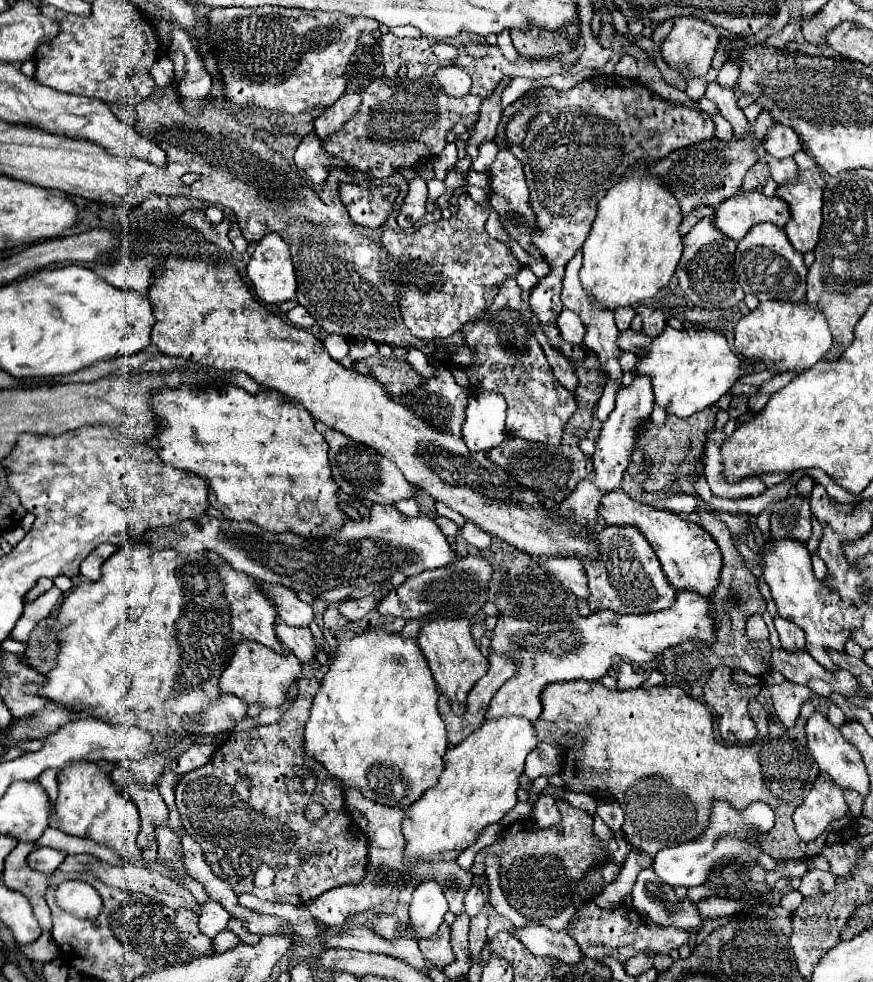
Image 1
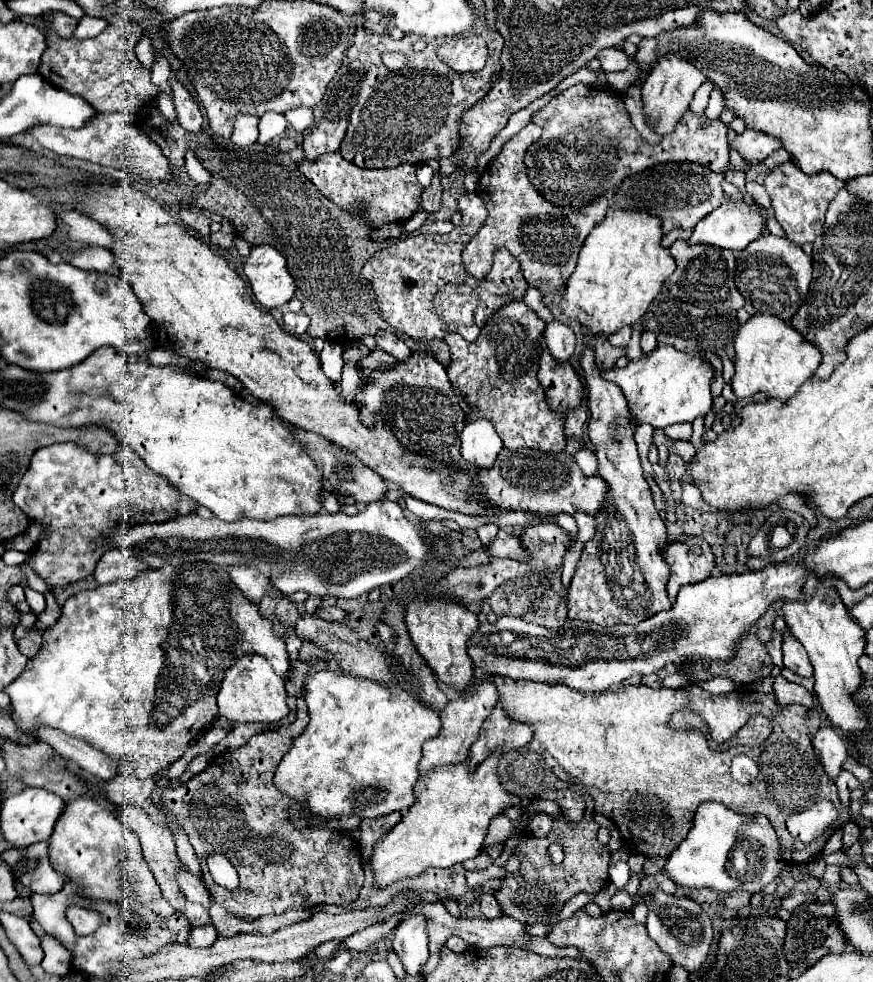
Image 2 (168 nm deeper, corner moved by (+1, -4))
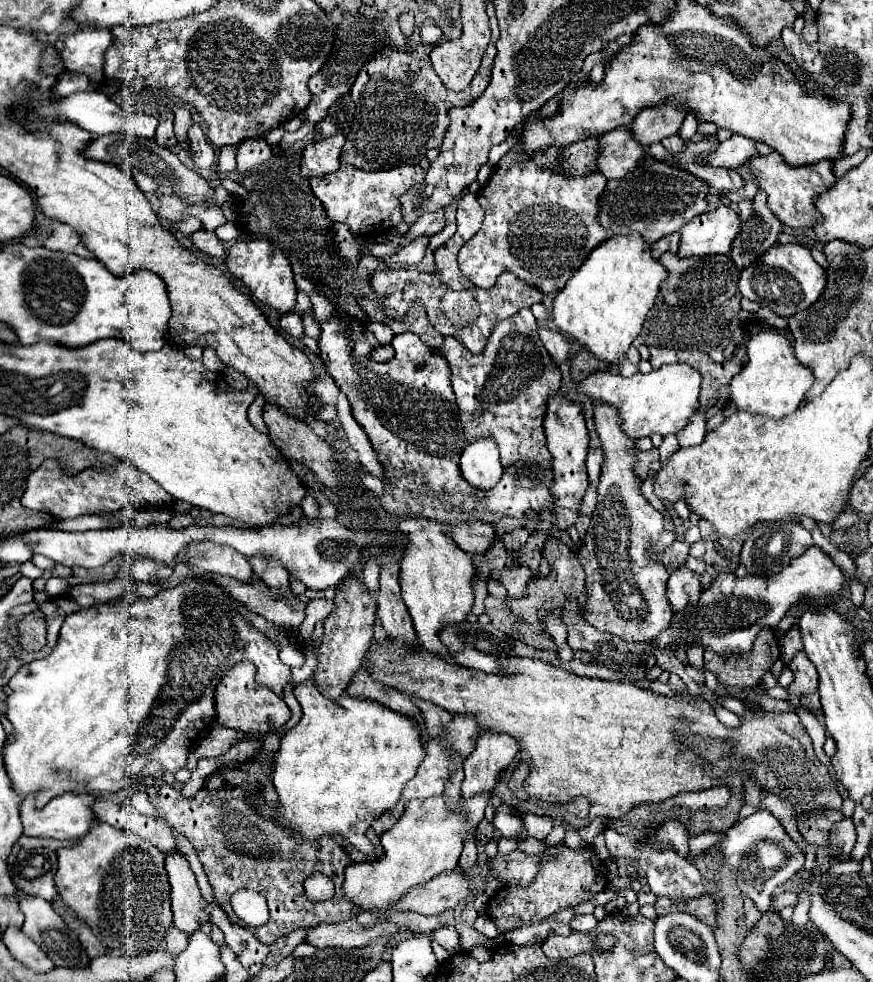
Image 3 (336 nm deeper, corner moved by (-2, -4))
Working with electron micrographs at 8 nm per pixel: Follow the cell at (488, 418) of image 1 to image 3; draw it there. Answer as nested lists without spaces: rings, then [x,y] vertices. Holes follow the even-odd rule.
[[[481,438],[469,444],[459,460],[461,476],[477,490],[493,488],[503,474],[503,466],[499,462],[499,450],[489,438]]]

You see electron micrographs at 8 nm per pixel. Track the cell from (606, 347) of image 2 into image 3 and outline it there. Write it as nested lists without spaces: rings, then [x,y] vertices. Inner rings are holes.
[[[581,350],[579,354],[573,356],[571,360],[571,380],[579,382],[581,378],[589,376],[591,372],[601,372],[601,370],[607,370],[609,366],[601,360],[597,360],[593,354],[589,354],[587,350]]]

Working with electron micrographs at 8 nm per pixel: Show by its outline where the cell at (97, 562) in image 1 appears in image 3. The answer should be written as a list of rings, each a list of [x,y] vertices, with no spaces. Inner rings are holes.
[[[151,558],[145,560],[137,560],[131,568],[129,568],[131,576],[139,582],[153,582],[153,580],[165,580],[173,574],[171,566],[161,566],[161,562],[153,562]]]

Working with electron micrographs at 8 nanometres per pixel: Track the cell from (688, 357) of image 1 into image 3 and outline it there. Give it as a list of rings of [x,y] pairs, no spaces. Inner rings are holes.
[[[667,364],[649,374],[637,372],[631,378],[611,372],[595,372],[577,384],[577,392],[589,396],[591,402],[601,400],[613,406],[619,412],[621,430],[625,432],[625,436],[637,440],[643,436],[649,438],[653,434],[667,436],[683,430],[687,420],[697,412],[699,386],[701,386],[701,376],[697,370],[693,370],[687,364]]]

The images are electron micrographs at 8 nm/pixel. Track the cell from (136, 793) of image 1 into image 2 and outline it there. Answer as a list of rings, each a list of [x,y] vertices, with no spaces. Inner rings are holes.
[[[118,804],[116,806],[118,812],[122,814],[122,822],[126,822],[134,834],[140,838],[140,844],[142,844],[142,856],[146,860],[146,864],[150,866],[152,874],[154,874],[154,880],[158,882],[160,890],[162,890],[162,896],[170,902],[170,906],[176,910],[176,912],[182,912],[184,910],[184,898],[178,890],[178,882],[176,882],[176,870],[178,870],[178,856],[176,856],[176,846],[174,846],[174,838],[172,838],[172,832],[162,826],[162,824],[156,824],[154,820],[150,820],[150,816],[140,810],[138,806],[130,806],[130,804]]]

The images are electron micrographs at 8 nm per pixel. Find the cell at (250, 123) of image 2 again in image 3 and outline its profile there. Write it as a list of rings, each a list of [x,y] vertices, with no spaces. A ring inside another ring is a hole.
[[[225,146],[221,148],[218,156],[217,170],[219,173],[226,173],[228,171],[233,171],[236,168],[236,146]]]

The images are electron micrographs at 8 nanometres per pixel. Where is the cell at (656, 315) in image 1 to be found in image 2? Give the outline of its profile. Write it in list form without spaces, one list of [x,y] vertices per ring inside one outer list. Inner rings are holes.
[[[652,330],[642,332],[642,350],[644,352],[652,352],[662,342],[666,342],[666,336],[662,332],[652,332]]]

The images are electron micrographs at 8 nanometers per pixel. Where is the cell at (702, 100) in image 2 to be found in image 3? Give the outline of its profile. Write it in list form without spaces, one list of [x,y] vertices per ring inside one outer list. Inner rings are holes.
[[[691,112],[691,114],[687,114],[687,118],[685,118],[685,122],[683,122],[683,128],[681,128],[681,132],[677,132],[683,140],[689,140],[693,134],[695,134],[695,130],[697,130],[697,120],[695,120],[695,114]]]

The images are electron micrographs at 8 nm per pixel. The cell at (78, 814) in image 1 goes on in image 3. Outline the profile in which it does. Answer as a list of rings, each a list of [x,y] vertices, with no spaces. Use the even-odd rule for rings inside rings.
[[[105,822],[101,824],[95,824],[91,828],[91,832],[79,840],[79,844],[75,844],[73,848],[65,848],[65,850],[59,850],[57,852],[59,856],[59,868],[57,868],[57,874],[55,874],[55,888],[61,896],[61,900],[65,900],[65,906],[69,906],[69,910],[73,910],[73,916],[75,918],[81,918],[81,922],[85,922],[93,934],[97,934],[97,938],[101,938],[101,944],[107,948],[109,954],[143,954],[143,952],[149,952],[149,950],[161,950],[163,944],[165,944],[165,930],[171,926],[171,904],[169,904],[169,880],[167,880],[167,870],[165,870],[165,856],[149,842],[145,842],[143,838],[137,838],[135,834],[129,834],[125,830],[117,830]]]

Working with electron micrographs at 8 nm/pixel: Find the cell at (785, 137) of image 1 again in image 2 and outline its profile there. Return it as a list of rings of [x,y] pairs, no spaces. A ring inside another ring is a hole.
[[[744,130],[736,136],[732,146],[742,154],[742,158],[764,160],[780,150],[782,142],[778,142],[778,138],[770,138],[770,134],[762,134],[762,130]]]

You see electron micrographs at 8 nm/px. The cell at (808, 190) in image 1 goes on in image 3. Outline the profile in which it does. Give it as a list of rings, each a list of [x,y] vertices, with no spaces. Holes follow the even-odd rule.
[[[769,152],[765,156],[753,156],[749,160],[749,172],[757,180],[757,186],[767,194],[767,204],[771,212],[791,228],[813,228],[821,222],[819,212],[813,206],[813,198],[821,192],[827,192],[835,184],[835,176],[831,172],[831,162],[823,160],[817,164],[807,164],[799,168],[791,168],[783,162],[781,154]]]

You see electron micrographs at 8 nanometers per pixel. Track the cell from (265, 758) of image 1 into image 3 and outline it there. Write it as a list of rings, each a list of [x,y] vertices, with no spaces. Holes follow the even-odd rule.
[[[245,762],[225,768],[207,778],[195,800],[185,800],[169,784],[147,788],[147,796],[161,818],[165,818],[193,844],[209,884],[213,886],[217,904],[227,912],[231,922],[249,928],[263,944],[273,944],[279,936],[285,936],[297,928],[313,928],[321,922],[345,922],[349,920],[353,908],[353,904],[341,892],[345,866],[349,866],[353,860],[331,836],[321,836],[319,840],[311,842],[303,840],[301,836],[281,830],[275,816],[261,816],[259,810],[255,812],[255,808],[245,802],[245,798],[255,792],[257,778],[271,778],[271,772],[271,762]],[[315,872],[327,874],[335,884],[335,896],[327,902],[313,902],[305,896],[303,882]],[[243,888],[255,890],[267,900],[269,920],[259,928],[247,926],[231,908],[231,894]]]

